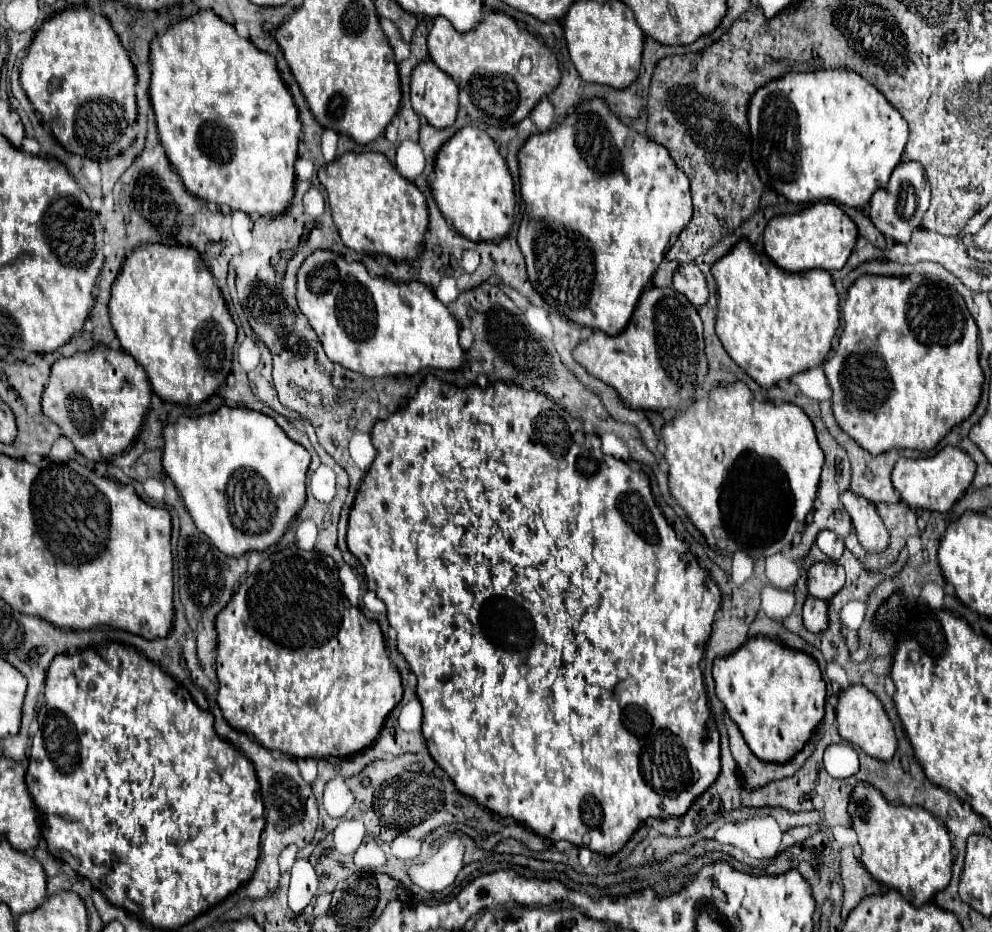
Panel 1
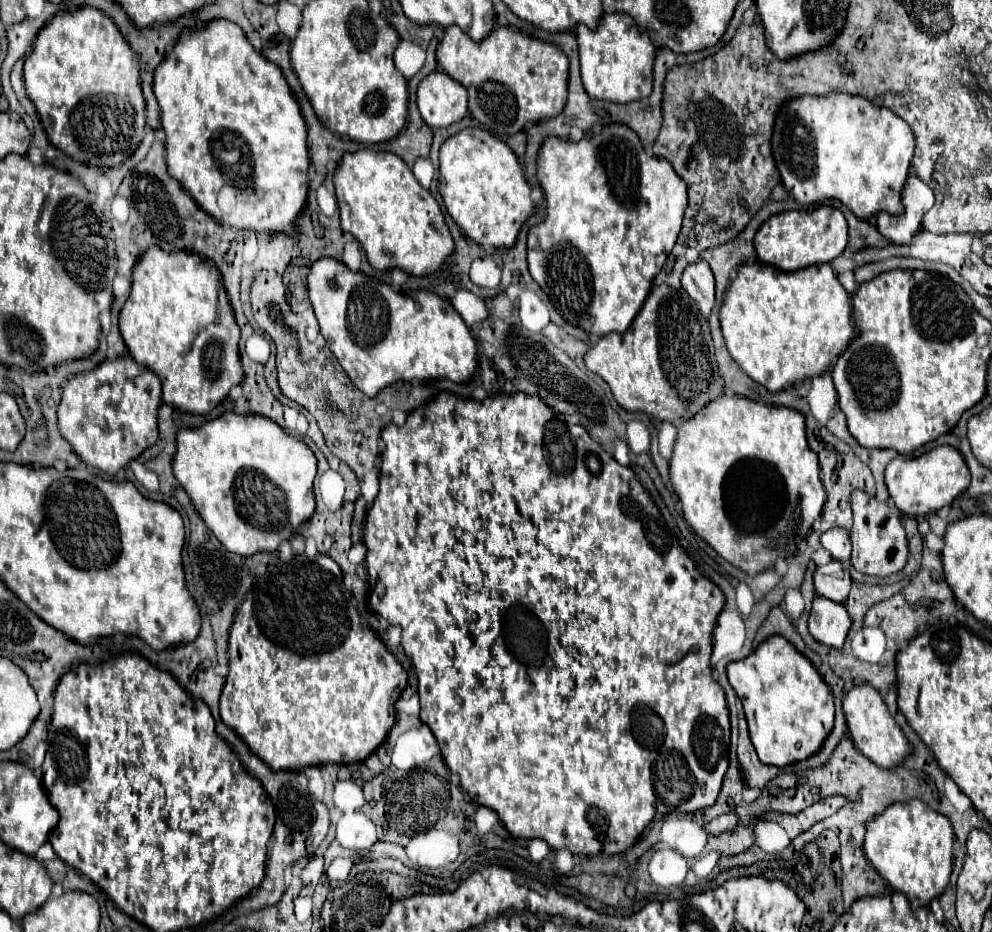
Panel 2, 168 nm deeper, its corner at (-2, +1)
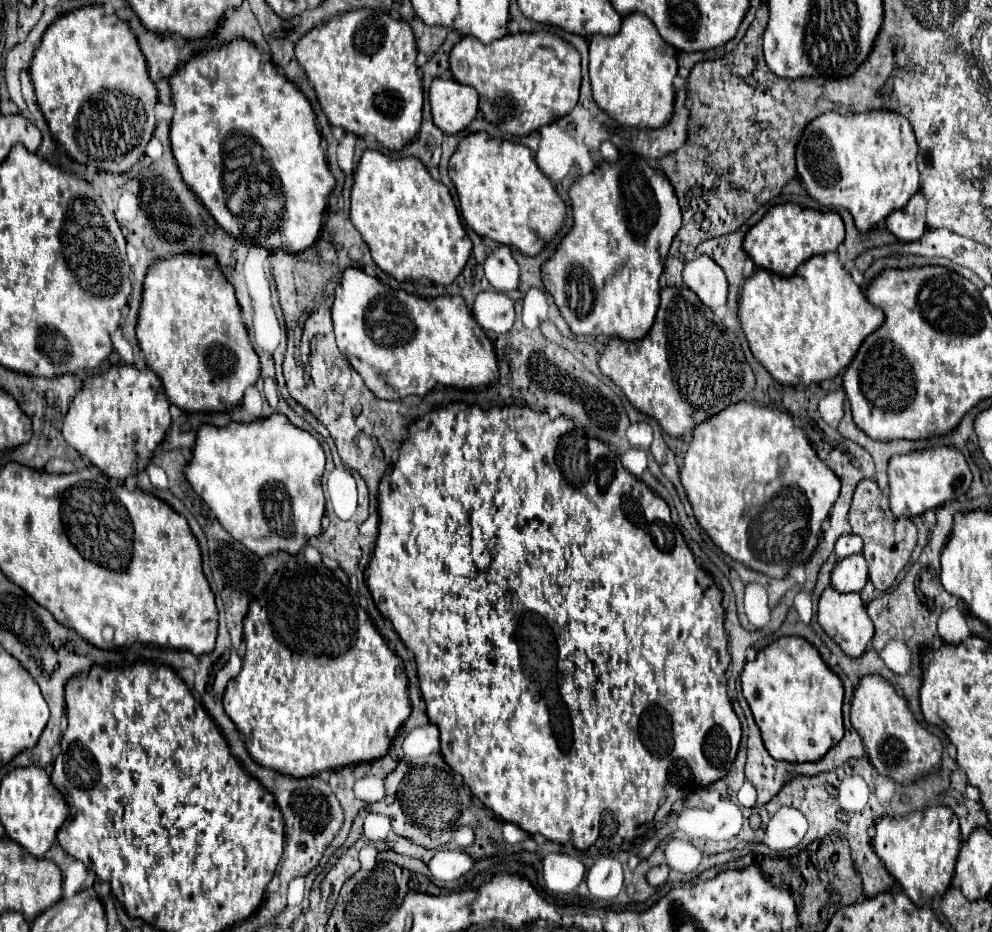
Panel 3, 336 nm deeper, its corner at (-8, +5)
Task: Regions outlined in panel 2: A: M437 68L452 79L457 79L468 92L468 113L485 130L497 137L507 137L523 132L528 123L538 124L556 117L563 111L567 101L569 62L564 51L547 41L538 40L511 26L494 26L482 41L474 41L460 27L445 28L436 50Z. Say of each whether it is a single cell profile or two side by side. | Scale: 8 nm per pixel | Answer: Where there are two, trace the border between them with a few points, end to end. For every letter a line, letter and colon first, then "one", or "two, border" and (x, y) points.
A: one

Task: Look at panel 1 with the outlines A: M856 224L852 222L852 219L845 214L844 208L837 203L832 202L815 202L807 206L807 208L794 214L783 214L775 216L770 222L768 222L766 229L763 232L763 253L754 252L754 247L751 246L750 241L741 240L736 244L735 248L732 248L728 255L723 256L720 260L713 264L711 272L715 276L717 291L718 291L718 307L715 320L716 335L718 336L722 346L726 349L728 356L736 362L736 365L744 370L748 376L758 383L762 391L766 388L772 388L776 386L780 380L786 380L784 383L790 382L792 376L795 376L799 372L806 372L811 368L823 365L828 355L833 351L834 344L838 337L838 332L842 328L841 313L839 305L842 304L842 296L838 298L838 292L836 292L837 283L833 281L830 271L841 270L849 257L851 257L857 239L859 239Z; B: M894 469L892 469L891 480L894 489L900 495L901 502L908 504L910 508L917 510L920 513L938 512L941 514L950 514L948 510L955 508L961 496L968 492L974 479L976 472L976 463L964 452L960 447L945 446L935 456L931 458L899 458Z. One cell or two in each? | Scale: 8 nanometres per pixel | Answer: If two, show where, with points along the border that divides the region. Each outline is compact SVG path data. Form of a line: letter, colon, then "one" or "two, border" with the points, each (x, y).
A: two, border (763, 253), (778, 267), (788, 272), (813, 268), (827, 269), (829, 271)
B: one

